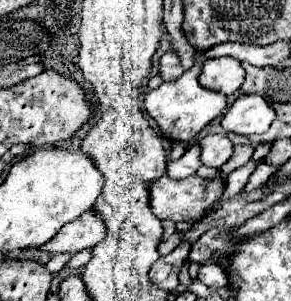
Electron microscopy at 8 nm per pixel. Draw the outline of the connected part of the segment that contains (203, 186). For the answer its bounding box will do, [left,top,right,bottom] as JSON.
[150,175,224,223]

